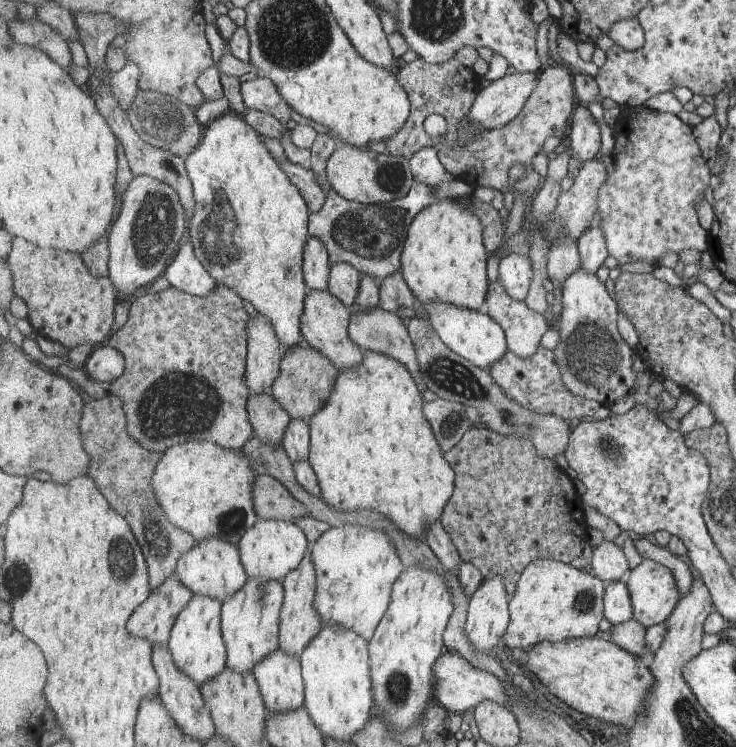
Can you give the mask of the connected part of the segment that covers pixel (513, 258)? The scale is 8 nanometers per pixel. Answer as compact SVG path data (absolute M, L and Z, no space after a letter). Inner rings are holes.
M510 252L501 259L499 279L503 281L508 293L517 300L525 300L529 286L533 282L533 266L525 254Z

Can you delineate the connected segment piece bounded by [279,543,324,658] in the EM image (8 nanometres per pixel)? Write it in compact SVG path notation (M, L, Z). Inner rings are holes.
M309 543L308 551L305 553L302 563L289 572L284 578L285 589L284 606L280 616L280 648L292 655L301 655L309 646L313 638L319 634L324 627L324 620L316 609L316 594L318 591L316 564L312 559L312 548L314 543Z

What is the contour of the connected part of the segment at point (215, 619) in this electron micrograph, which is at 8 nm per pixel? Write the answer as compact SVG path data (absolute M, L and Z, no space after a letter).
M194 595L193 600L178 616L173 627L170 647L176 663L200 688L224 671L228 662L228 650L222 632L222 600L205 595Z

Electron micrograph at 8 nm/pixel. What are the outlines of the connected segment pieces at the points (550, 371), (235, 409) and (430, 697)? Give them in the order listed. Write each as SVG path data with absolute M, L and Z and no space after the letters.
M540 346L532 357L520 357L509 352L500 361L492 364L489 372L505 394L524 407L531 407L537 415L553 415L564 418L569 424L578 423L585 418L604 419L609 413L608 407L600 401L577 396L568 389L555 350Z
M225 285L217 286L207 296L192 295L173 286L157 293L141 292L131 300L127 323L115 334L112 333L107 344L120 350L126 358L126 369L121 378L111 384L110 393L120 396L124 400L124 409L128 416L128 431L151 452L165 452L175 444L183 444L187 440L208 440L216 442L222 447L241 449L245 442L253 436L254 428L248 413L248 400L251 390L246 380L246 359L248 358L248 322L249 314L245 310L245 302L233 289Z
M412 565L401 573L394 584L392 603L370 641L375 711L379 712L379 715L385 715L385 718L394 724L394 730L401 731L415 726L422 720L429 704L436 700L434 666L446 650L444 632L453 610L453 594L451 588L447 587L445 576L427 566Z

